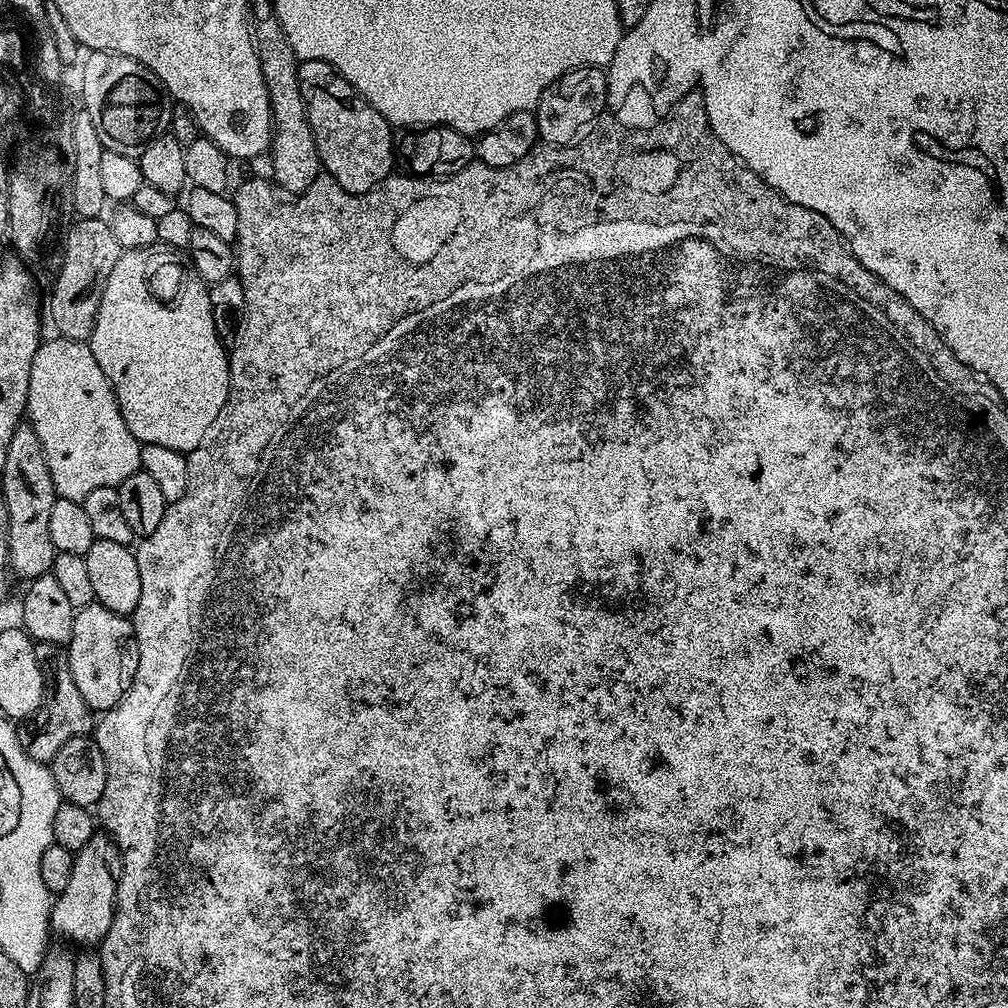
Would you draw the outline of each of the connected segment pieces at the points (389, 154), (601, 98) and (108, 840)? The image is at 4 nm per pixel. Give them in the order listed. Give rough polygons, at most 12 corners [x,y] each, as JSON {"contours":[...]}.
{"contours":[[[326,62],[298,78],[323,171],[393,175],[393,125]],[[578,67],[542,92],[538,138],[556,147],[607,107],[604,68]],[[115,840],[75,853],[52,902],[52,932],[99,945],[116,913]]]}

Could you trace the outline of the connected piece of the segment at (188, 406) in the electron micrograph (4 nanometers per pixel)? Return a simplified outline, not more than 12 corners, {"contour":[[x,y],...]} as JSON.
{"contour":[[129,248],[86,343],[141,445],[187,454],[230,356],[185,253]]}

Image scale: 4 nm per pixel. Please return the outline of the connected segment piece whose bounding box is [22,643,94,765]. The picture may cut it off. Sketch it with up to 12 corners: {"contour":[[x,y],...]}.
{"contour":[[37,643],[43,704],[23,729],[24,752],[51,765],[94,713],[70,674],[67,651]]}

